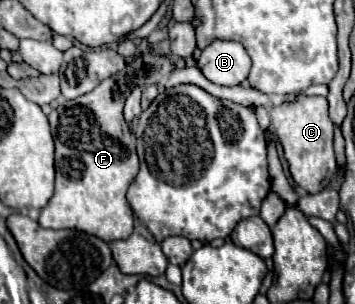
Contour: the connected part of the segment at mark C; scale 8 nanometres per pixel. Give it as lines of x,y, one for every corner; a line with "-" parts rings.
298,95
294,101
284,101
270,107
274,133
284,149
284,155
290,165
290,173
294,183
306,193
320,193
326,185
326,177
334,177
336,157
334,157
334,125
328,117
326,97
308,97

